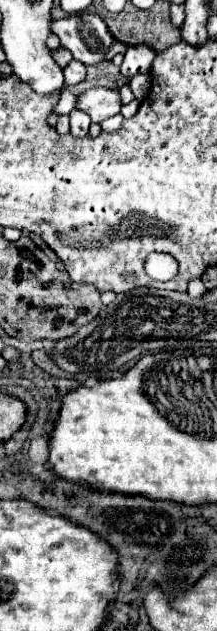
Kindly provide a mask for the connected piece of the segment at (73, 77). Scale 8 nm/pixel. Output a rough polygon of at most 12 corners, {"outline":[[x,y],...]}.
{"outline":[[71,61],[65,69],[65,85],[85,79],[85,65]]}

